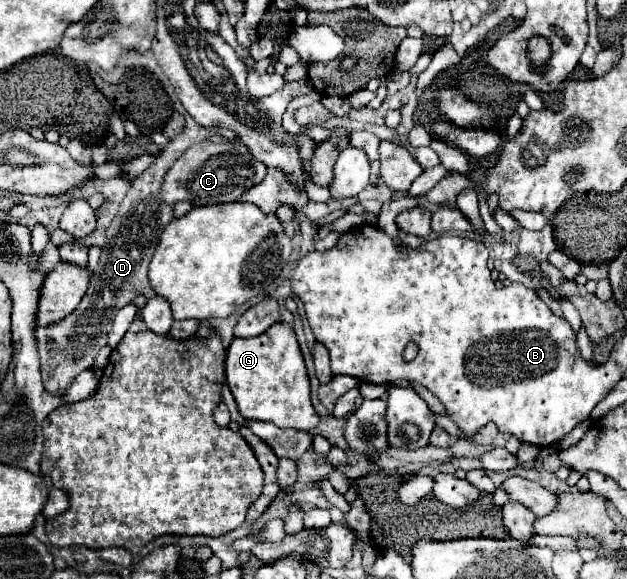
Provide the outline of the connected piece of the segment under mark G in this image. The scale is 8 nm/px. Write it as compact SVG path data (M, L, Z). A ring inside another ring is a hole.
M278 322L258 338L234 338L226 354L226 384L236 398L240 414L246 420L272 422L280 428L294 428L294 430L312 430L318 426L318 414L310 402L310 382L308 382L304 358L298 348L296 334L288 324Z

